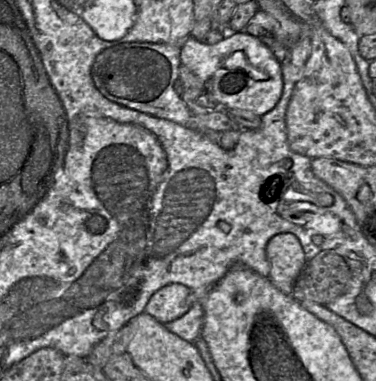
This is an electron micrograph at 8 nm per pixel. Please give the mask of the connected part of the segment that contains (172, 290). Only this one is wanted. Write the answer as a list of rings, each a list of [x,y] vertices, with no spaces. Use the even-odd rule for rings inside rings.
[[[169,284],[150,298],[145,312],[165,324],[183,316],[188,310],[188,298],[194,292],[183,284]]]

